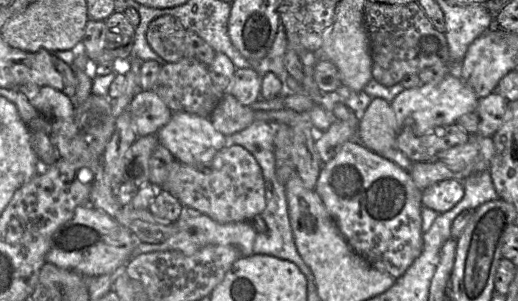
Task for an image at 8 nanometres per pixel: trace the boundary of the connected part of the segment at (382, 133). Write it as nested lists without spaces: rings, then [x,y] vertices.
[[[373,97],[358,125],[357,138],[371,151],[381,154],[396,147],[399,125],[391,102]]]

